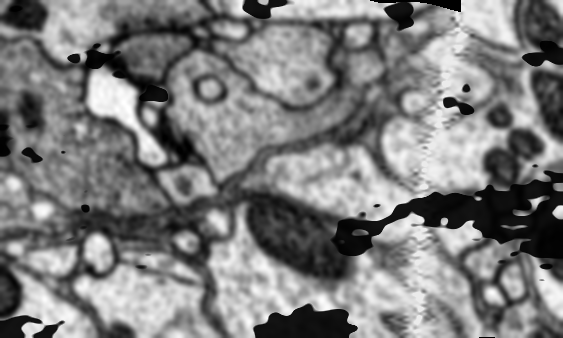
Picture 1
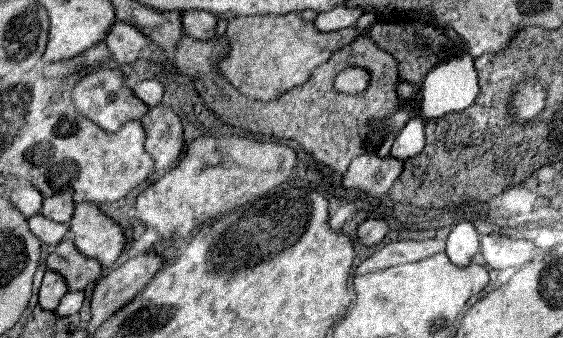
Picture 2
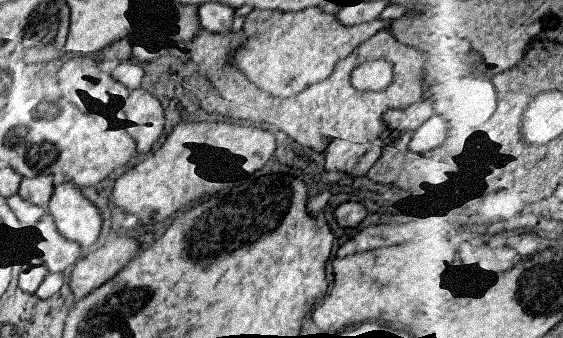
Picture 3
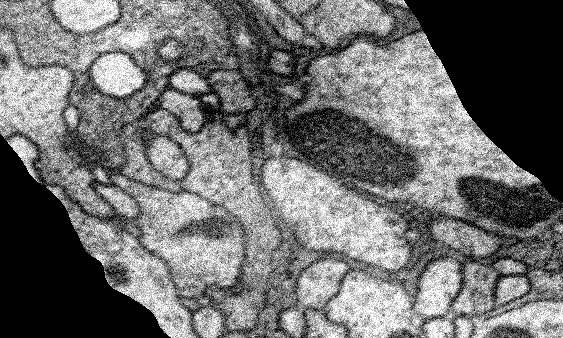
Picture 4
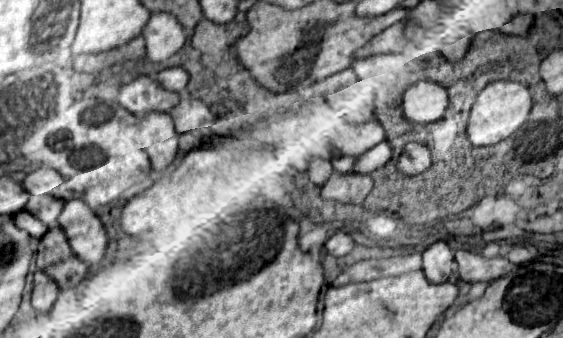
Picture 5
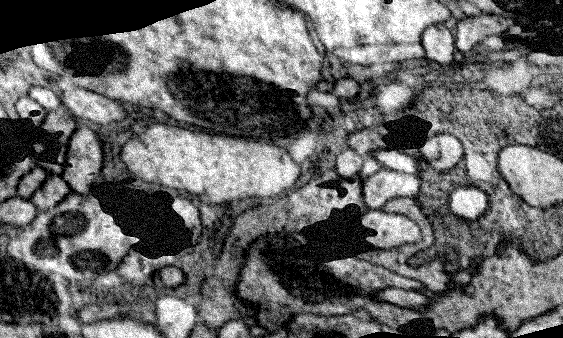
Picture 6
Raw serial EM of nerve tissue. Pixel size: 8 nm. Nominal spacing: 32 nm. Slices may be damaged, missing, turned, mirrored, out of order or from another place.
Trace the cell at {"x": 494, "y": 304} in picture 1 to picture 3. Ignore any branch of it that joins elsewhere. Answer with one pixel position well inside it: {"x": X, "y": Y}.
{"x": 52, "y": 283}

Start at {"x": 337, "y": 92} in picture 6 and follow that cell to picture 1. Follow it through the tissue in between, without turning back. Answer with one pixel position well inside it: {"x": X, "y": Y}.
{"x": 187, "y": 241}

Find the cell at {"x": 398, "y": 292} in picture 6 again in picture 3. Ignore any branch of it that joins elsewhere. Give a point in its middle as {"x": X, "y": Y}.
{"x": 360, "y": 12}

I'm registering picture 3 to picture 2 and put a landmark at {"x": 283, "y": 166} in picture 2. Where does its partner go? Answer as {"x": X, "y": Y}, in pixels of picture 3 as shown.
{"x": 263, "y": 149}

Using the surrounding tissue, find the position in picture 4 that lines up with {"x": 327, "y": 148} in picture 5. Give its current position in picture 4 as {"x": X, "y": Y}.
{"x": 211, "y": 125}

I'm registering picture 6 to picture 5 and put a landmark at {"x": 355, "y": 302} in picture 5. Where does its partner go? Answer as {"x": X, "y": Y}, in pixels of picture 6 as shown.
{"x": 349, "y": 28}

